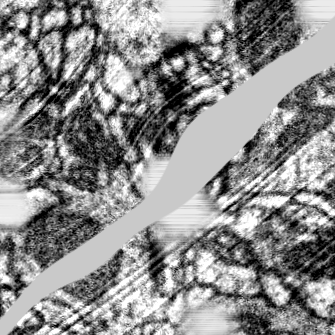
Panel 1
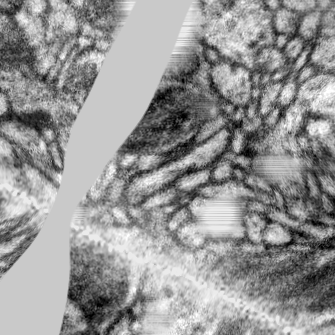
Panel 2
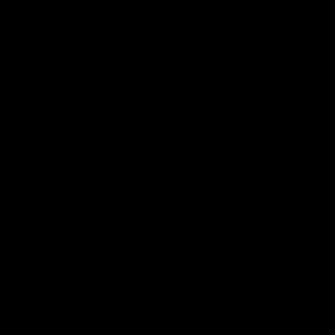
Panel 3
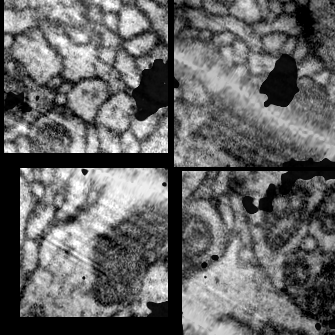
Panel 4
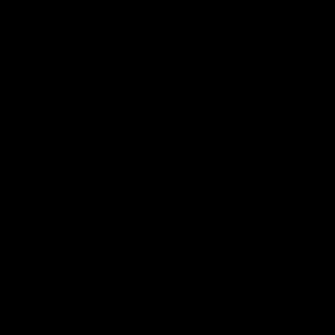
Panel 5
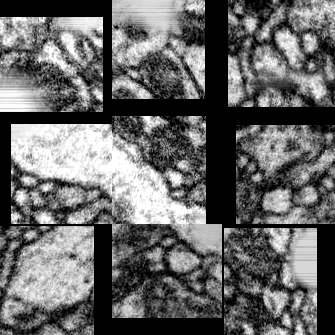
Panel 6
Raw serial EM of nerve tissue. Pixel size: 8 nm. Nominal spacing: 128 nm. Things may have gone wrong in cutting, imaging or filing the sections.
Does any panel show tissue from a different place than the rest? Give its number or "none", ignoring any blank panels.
none

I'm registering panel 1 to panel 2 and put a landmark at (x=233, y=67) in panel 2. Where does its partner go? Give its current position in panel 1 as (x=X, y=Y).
(x=55, y=70)

